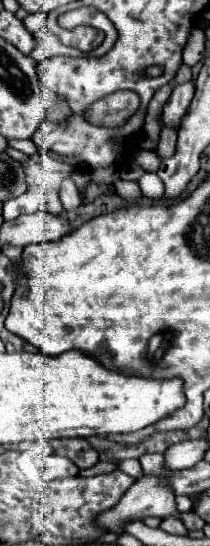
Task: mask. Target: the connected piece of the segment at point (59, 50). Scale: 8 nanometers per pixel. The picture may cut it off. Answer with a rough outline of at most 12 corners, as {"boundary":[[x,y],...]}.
{"boundary":[[56,36],[36,44],[32,56],[42,62],[52,56],[80,56]]}

